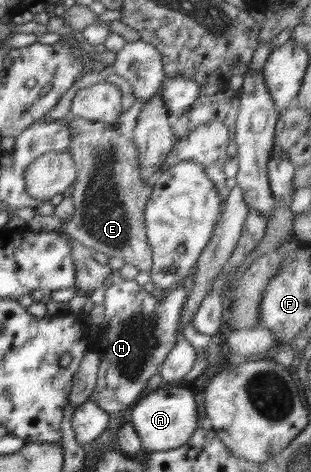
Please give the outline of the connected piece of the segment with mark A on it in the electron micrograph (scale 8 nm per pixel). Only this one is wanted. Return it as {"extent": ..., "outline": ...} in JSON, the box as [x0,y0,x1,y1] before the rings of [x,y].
{"extent":[129,387,198,452],"outline":[[[160,387],[140,399],[130,408],[129,422],[141,439],[143,452],[172,450],[182,446],[198,428],[198,412],[192,390],[186,388]]]}

